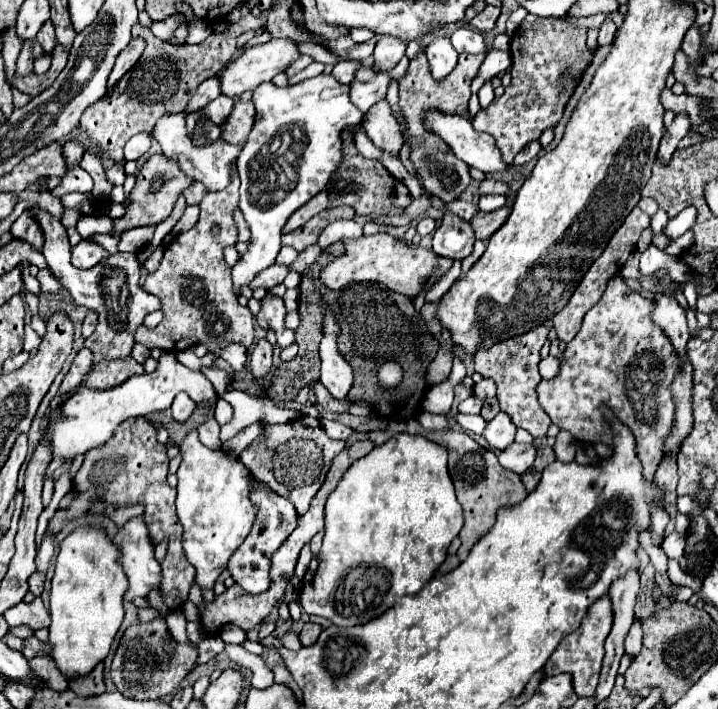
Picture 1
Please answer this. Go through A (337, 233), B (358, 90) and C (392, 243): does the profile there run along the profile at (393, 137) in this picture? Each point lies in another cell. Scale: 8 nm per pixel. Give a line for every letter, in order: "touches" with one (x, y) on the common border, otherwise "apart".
A: apart
B: touches (374, 104)
C: apart

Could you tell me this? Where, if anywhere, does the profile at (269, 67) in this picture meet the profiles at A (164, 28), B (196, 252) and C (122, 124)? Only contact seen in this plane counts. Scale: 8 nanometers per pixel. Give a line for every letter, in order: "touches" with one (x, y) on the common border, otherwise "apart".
A: apart
B: apart
C: touches (227, 64)

